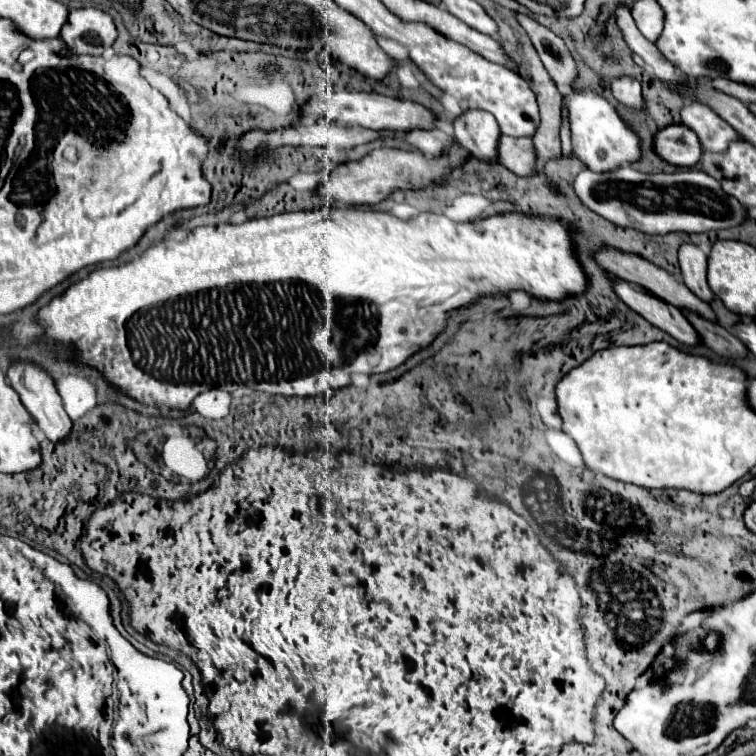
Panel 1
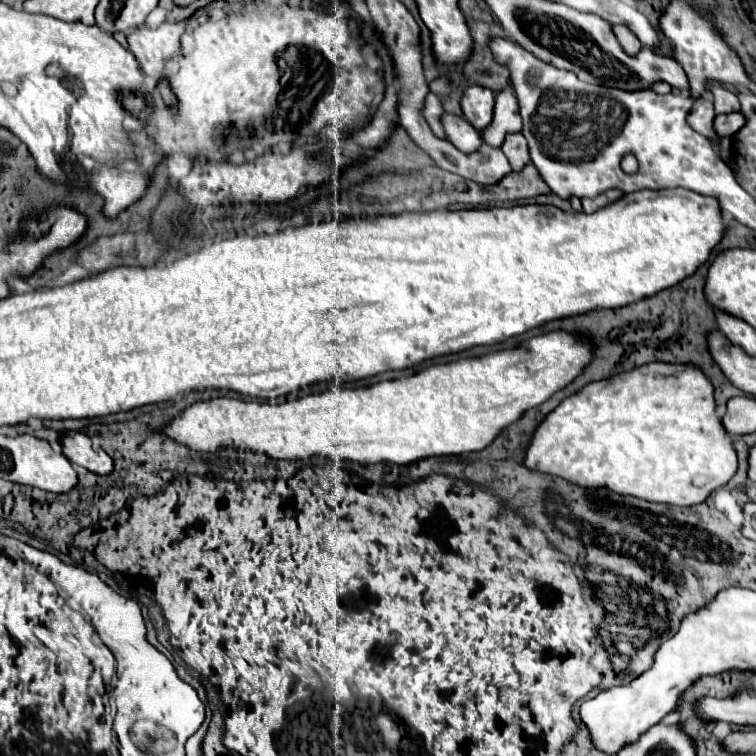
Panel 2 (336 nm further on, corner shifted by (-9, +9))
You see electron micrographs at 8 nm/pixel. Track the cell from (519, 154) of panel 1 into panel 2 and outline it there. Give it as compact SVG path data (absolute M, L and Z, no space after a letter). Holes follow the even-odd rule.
M507 134L505 142L503 142L503 152L507 154L507 158L511 158L511 168L523 170L531 158L527 152L527 140L523 138L523 134Z

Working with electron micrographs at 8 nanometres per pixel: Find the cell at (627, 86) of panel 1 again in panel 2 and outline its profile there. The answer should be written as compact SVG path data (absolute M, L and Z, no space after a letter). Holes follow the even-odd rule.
M617 24L617 26L613 26L613 32L615 32L615 36L619 38L623 50L627 50L627 54L637 54L637 52L641 50L639 38L637 38L635 34L631 34L631 30L629 30L627 26Z

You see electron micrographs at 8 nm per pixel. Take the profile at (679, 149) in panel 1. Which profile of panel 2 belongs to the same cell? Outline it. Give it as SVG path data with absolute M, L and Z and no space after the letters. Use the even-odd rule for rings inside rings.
M731 112L715 118L715 130L719 130L721 136L733 136L745 126L745 116L741 112Z

